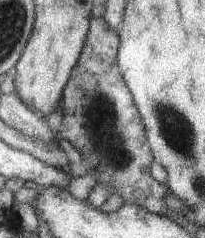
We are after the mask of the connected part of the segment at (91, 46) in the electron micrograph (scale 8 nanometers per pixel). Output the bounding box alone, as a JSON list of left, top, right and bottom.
[56,17,168,215]

